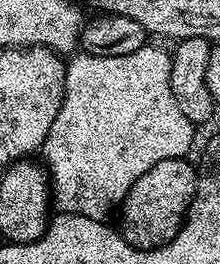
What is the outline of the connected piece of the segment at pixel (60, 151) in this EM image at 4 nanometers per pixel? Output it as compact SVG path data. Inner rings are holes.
M151 43L145 44L141 47L141 51L133 51L133 55L93 55L79 51L70 58L72 61L66 62L67 74L65 75L65 91L63 92L61 111L57 111L57 119L53 119L53 127L49 127L49 135L44 139L41 150L41 157L49 174L49 188L56 210L85 215L89 219L97 219L98 221L107 221L110 218L110 213L114 214L122 206L124 199L127 198L133 187L133 183L137 183L137 179L141 179L141 175L145 175L145 171L149 171L149 167L157 167L157 163L161 163L165 159L188 156L187 152L190 151L191 144L195 141L197 127L189 119L185 119L181 107L177 107L177 99L173 99L171 53L168 50L154 49L153 45Z

